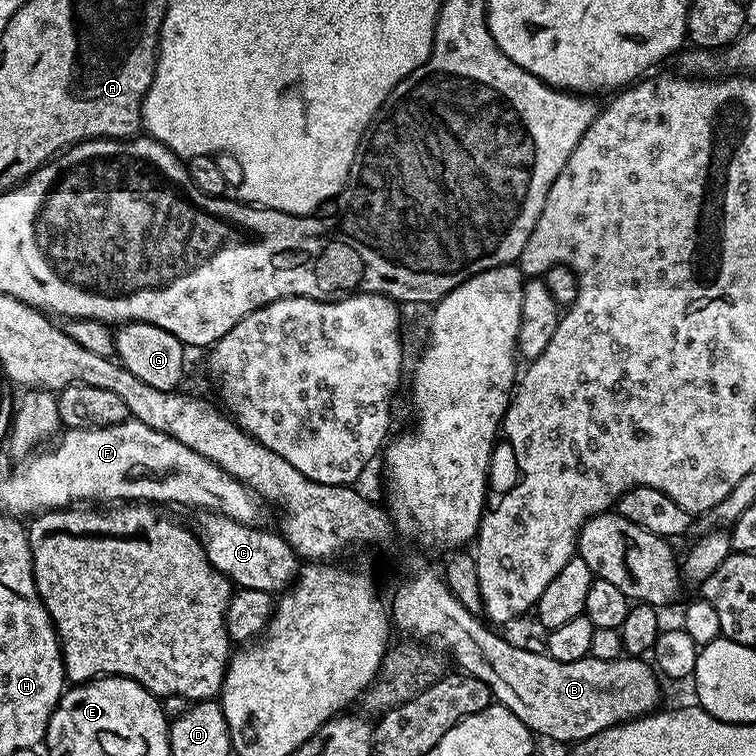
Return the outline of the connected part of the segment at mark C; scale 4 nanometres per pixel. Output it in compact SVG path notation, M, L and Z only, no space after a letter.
M204 510L194 523L202 546L206 550L206 558L214 565L222 575L227 576L236 588L249 588L250 590L266 590L273 594L280 594L291 585L298 575L298 557L296 551L290 547L283 536L275 531L267 532L264 526L239 524L234 518L226 518L220 512Z

